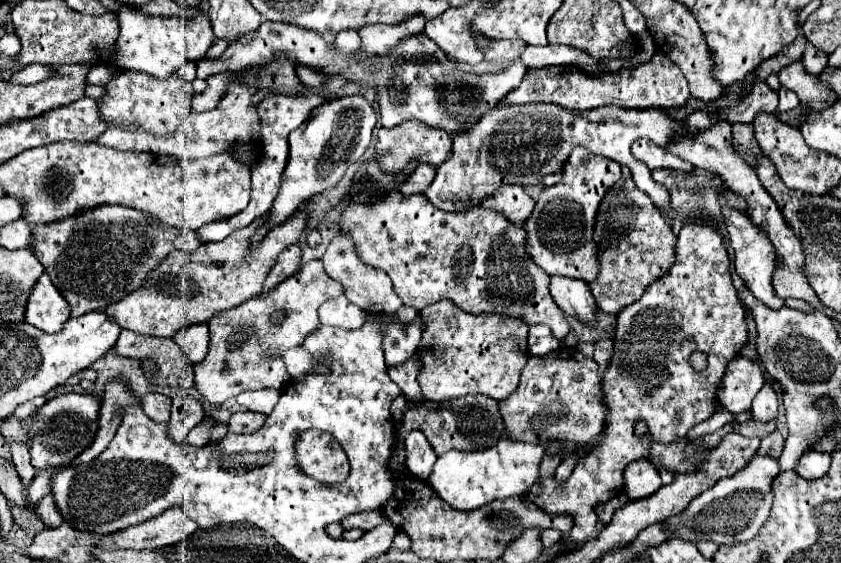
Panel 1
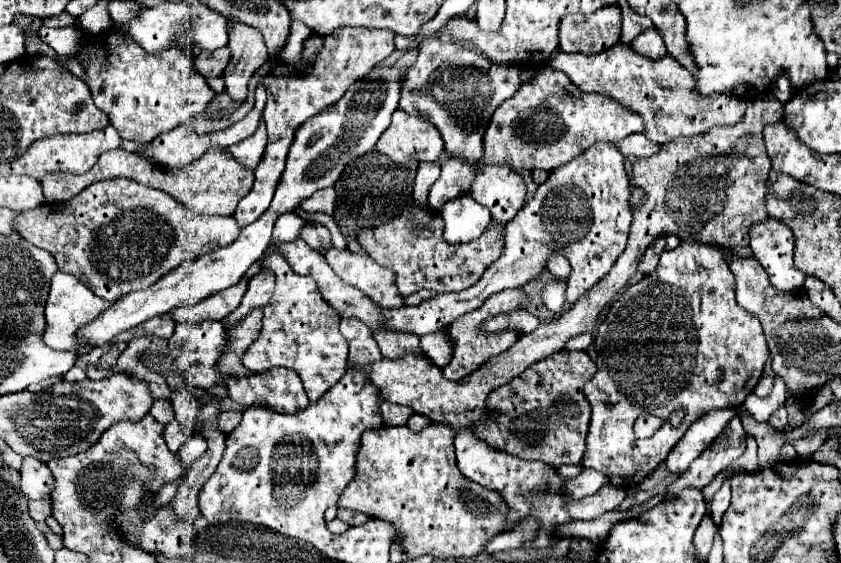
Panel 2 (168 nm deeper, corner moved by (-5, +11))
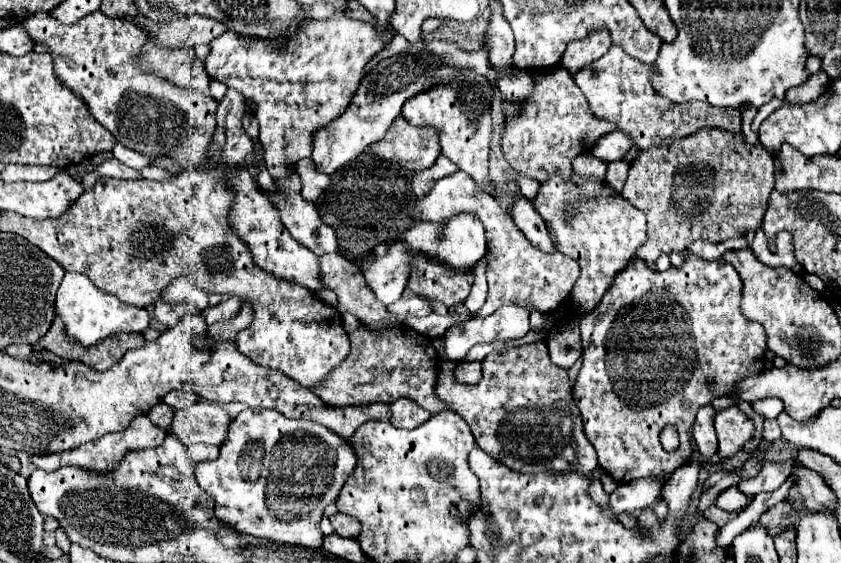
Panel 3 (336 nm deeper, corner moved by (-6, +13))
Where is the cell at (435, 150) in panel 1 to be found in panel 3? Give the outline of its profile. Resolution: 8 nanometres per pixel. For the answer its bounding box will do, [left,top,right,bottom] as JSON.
[369,116,441,172]

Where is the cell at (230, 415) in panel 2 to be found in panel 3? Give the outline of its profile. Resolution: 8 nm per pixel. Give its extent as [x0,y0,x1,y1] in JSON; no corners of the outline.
[171,400,229,446]

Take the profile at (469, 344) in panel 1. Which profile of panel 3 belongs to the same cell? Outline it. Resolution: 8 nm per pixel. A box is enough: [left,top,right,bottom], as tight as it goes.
[455,362,481,384]

